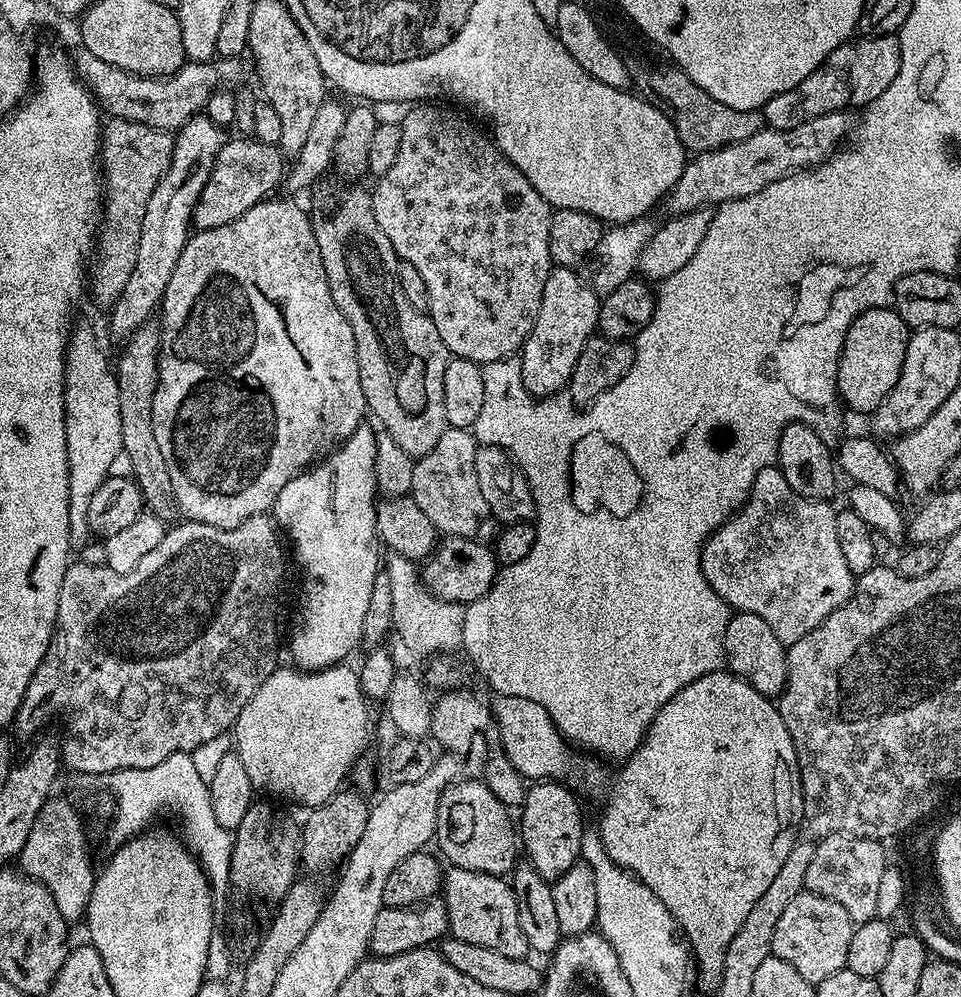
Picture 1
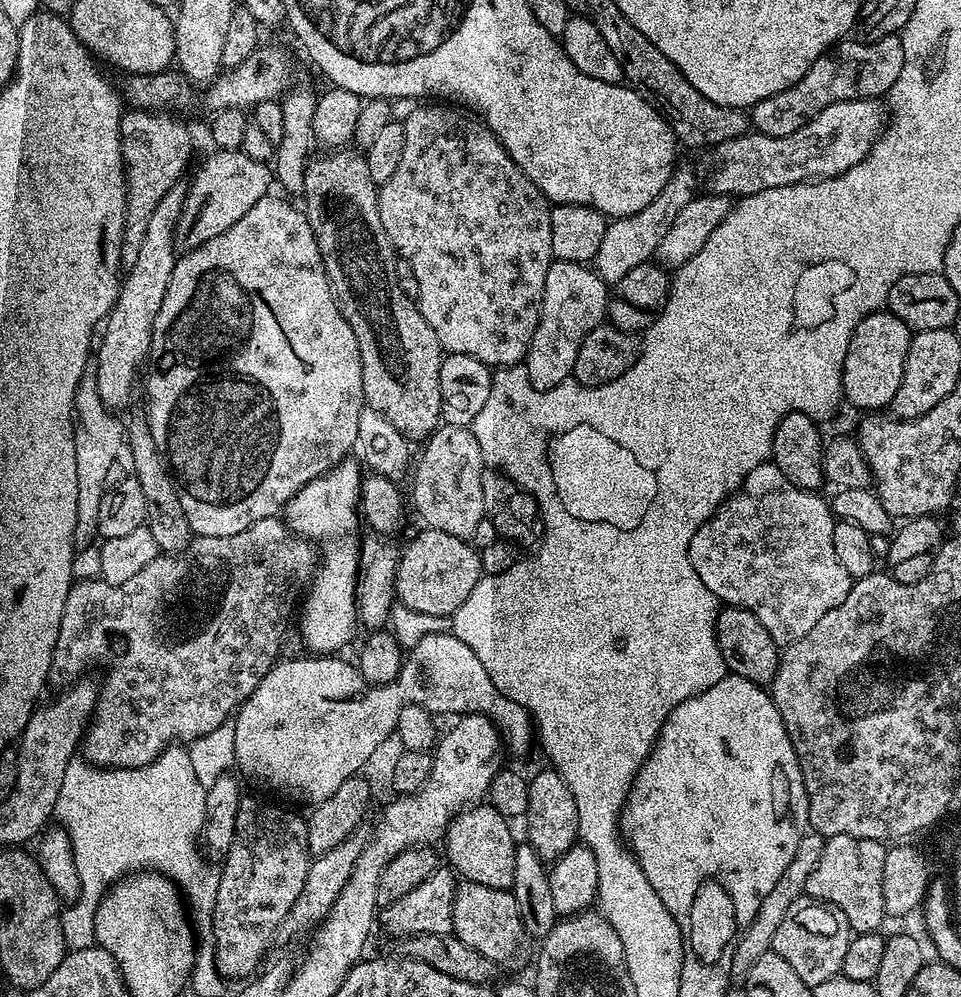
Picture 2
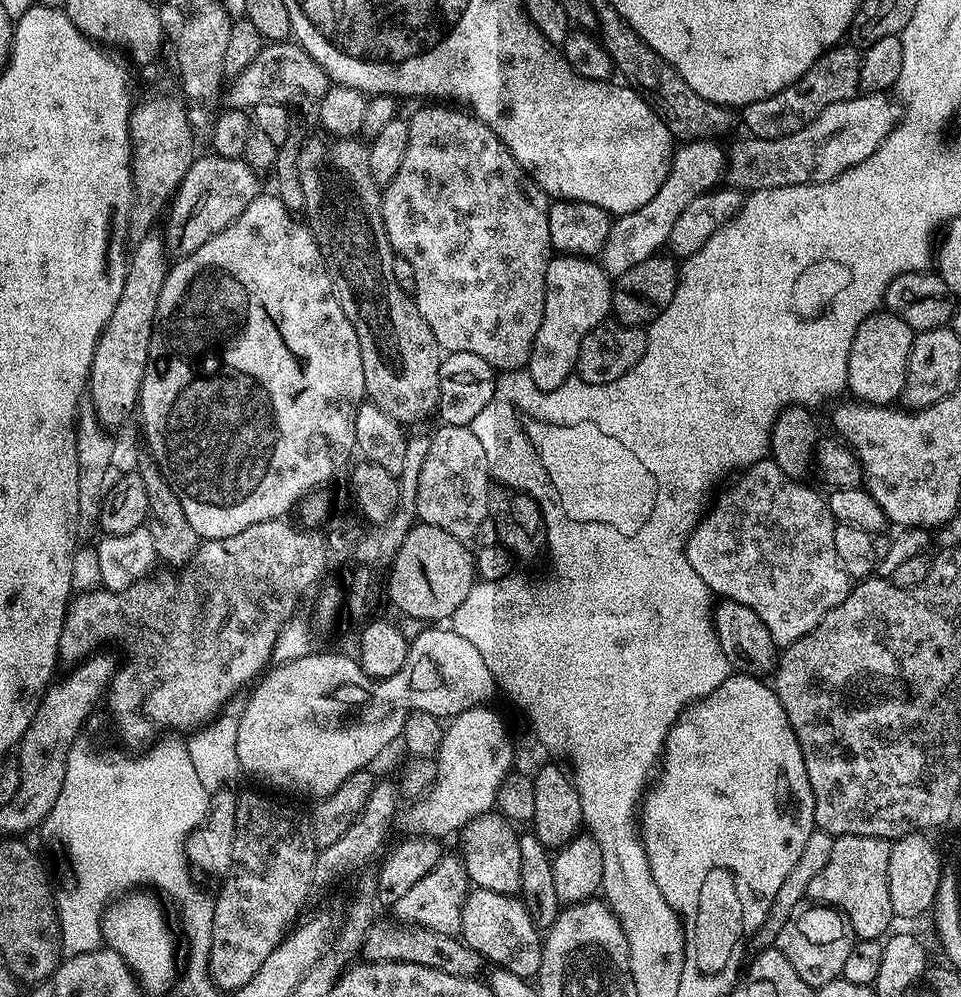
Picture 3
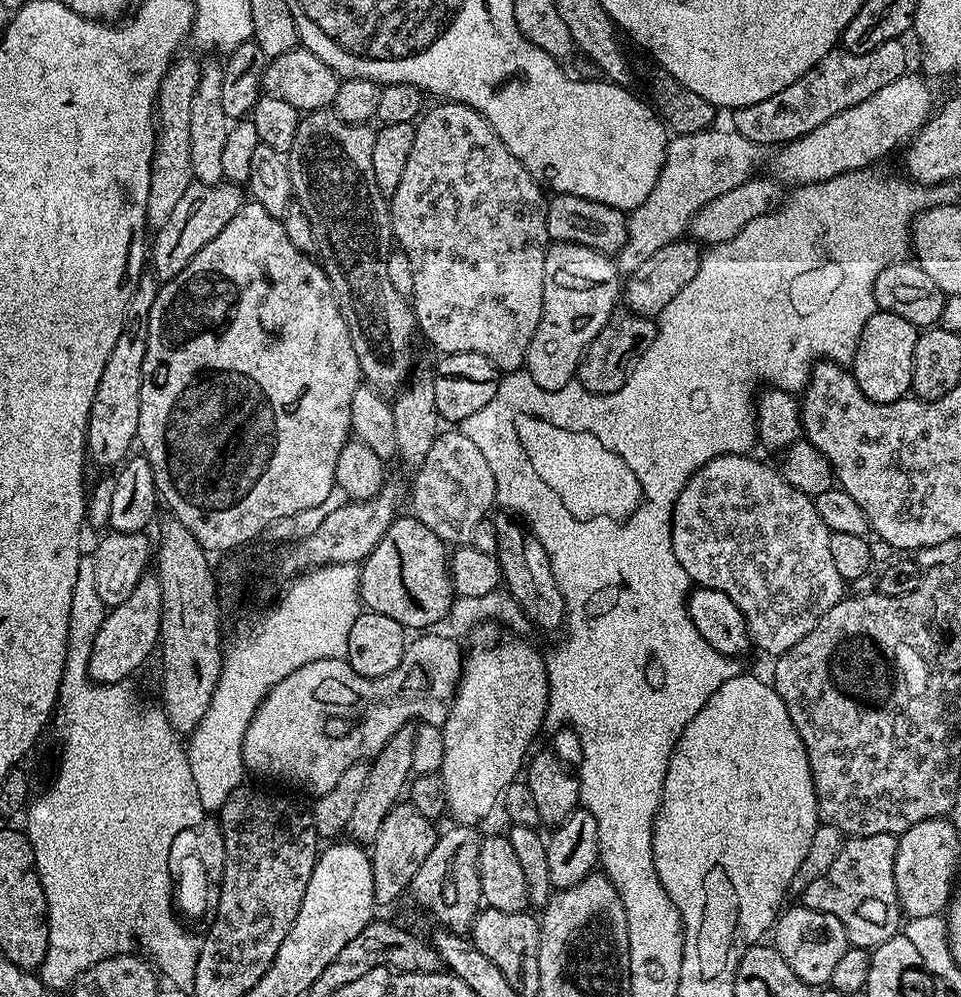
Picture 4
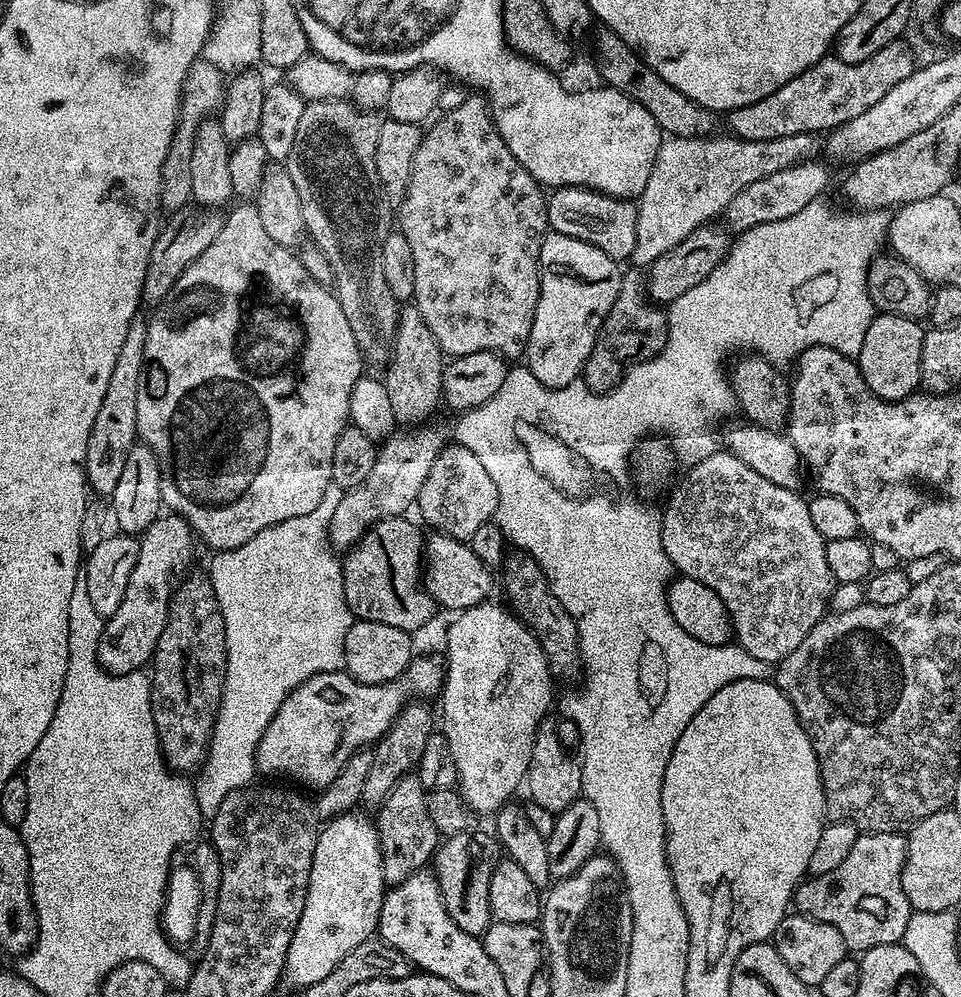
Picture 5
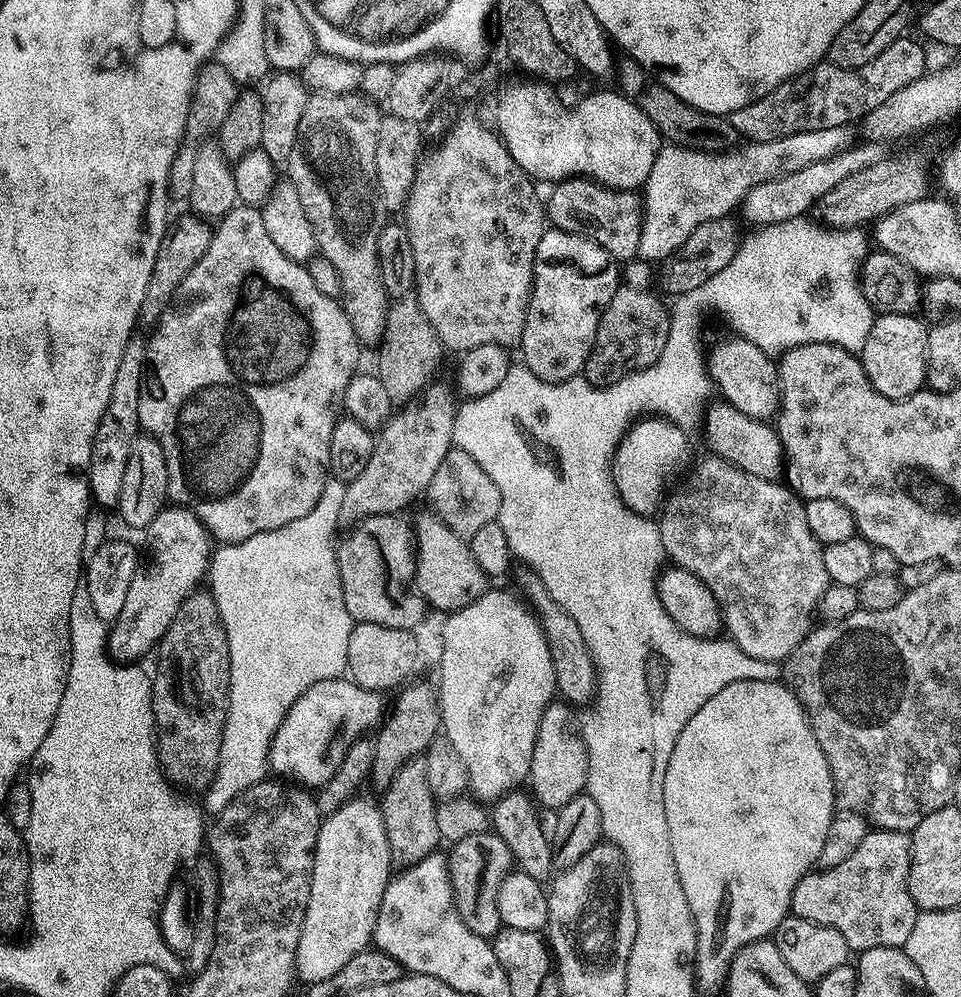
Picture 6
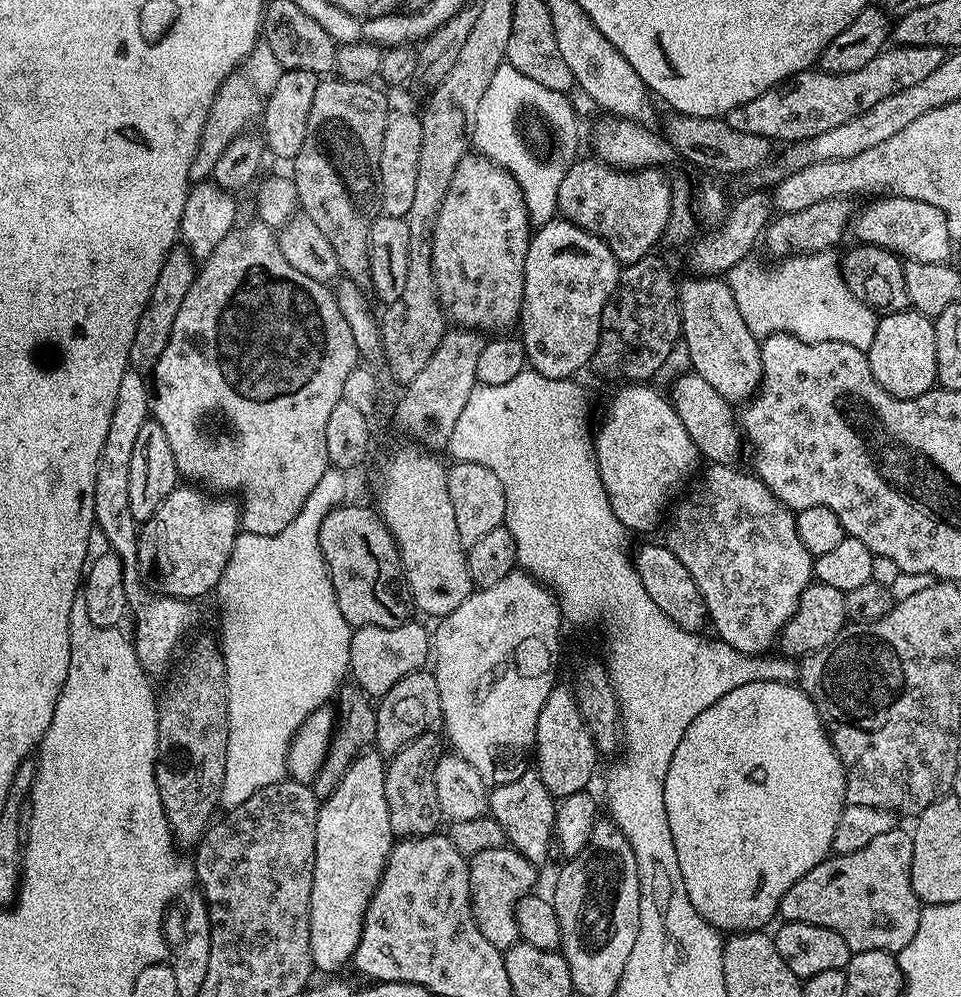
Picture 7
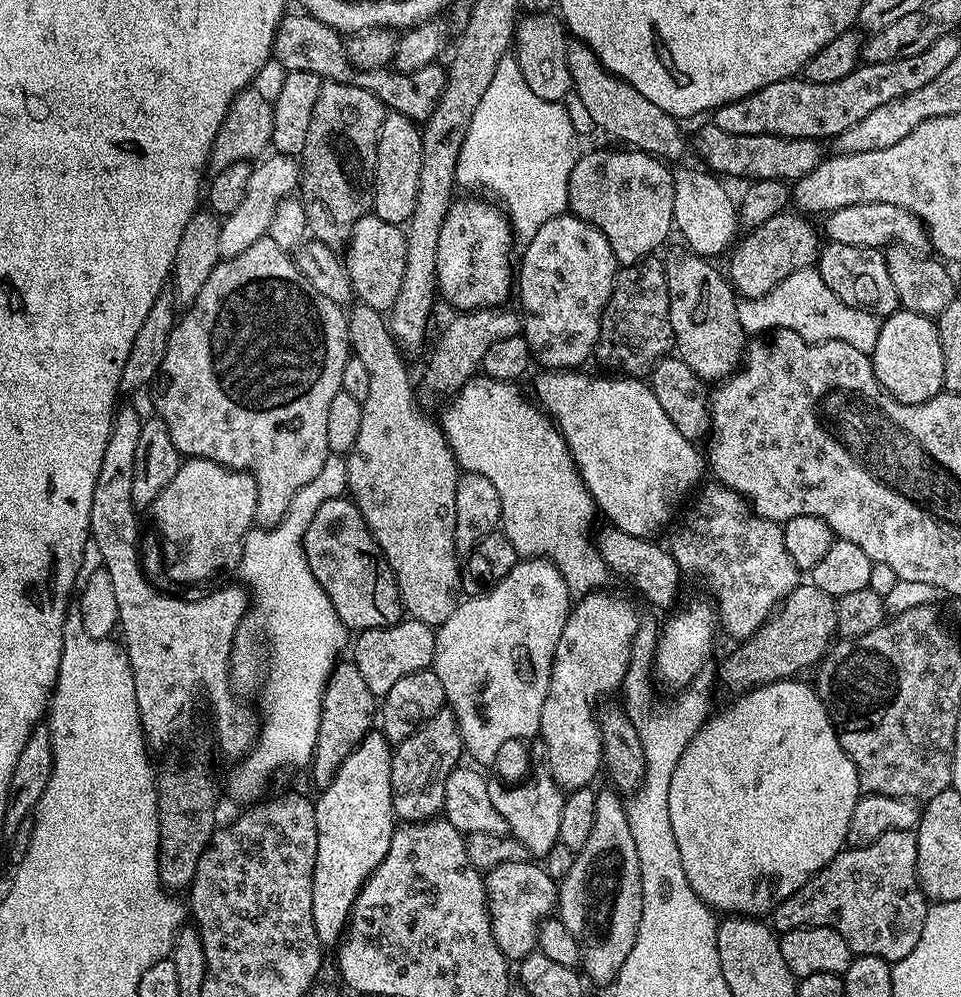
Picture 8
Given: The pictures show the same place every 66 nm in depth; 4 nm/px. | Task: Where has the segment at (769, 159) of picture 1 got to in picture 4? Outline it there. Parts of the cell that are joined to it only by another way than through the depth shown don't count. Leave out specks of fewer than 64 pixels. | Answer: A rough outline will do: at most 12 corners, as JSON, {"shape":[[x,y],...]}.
{"shape":[[905,74],[777,151],[775,179],[820,184],[911,141],[934,111]]}

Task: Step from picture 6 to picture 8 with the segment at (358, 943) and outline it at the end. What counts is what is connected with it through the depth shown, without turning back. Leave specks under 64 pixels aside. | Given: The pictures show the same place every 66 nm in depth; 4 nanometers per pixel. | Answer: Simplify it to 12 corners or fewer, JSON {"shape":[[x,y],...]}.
{"shape":[[369,732],[315,797],[312,909],[341,943],[398,827],[392,750]]}

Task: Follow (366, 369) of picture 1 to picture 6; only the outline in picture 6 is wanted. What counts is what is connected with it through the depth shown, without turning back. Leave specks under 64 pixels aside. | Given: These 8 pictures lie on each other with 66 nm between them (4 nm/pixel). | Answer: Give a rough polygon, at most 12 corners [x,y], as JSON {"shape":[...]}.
{"shape":[[312,92],[286,165],[361,345],[390,297],[382,108]]}

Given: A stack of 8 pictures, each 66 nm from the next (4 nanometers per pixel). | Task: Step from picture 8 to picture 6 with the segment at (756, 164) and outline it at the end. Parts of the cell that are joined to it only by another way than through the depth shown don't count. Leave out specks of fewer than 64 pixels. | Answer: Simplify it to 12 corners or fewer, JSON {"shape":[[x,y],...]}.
{"shape":[[619,65],[619,87],[669,145],[727,154],[742,138],[666,86],[644,88],[644,69]]}

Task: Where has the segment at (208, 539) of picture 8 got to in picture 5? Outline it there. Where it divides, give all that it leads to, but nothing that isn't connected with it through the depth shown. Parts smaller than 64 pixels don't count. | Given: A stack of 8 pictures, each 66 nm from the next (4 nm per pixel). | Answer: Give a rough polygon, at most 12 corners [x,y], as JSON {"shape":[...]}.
{"shape":[[160,515],[143,532],[126,595],[105,619],[100,665],[115,676],[151,661],[176,575],[198,545]]}

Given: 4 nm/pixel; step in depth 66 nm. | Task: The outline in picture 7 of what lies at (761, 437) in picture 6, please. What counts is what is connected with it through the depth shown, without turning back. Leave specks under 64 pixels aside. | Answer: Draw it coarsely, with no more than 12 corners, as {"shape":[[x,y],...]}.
{"shape":[[696,373],[680,374],[672,409],[701,457],[733,465],[733,405]]}

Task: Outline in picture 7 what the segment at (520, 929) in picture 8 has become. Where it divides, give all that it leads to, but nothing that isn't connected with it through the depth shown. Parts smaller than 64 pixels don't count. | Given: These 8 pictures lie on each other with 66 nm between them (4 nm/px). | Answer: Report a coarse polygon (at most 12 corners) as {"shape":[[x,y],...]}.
{"shape":[[515,848],[471,857],[472,913],[493,946],[520,940],[537,865]]}

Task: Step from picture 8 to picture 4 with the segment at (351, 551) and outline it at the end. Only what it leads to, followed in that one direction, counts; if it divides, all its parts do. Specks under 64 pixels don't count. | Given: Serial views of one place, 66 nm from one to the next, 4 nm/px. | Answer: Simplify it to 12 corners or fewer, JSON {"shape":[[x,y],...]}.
{"shape":[[397,515],[359,569],[360,602],[406,630],[449,619],[450,548]]}

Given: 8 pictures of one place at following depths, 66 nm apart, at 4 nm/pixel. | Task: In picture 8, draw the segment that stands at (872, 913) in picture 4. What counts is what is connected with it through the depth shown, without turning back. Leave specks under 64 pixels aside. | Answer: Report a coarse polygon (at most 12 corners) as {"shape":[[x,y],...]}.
{"shape":[[915,831],[845,847],[772,909],[906,958],[930,907]]}

